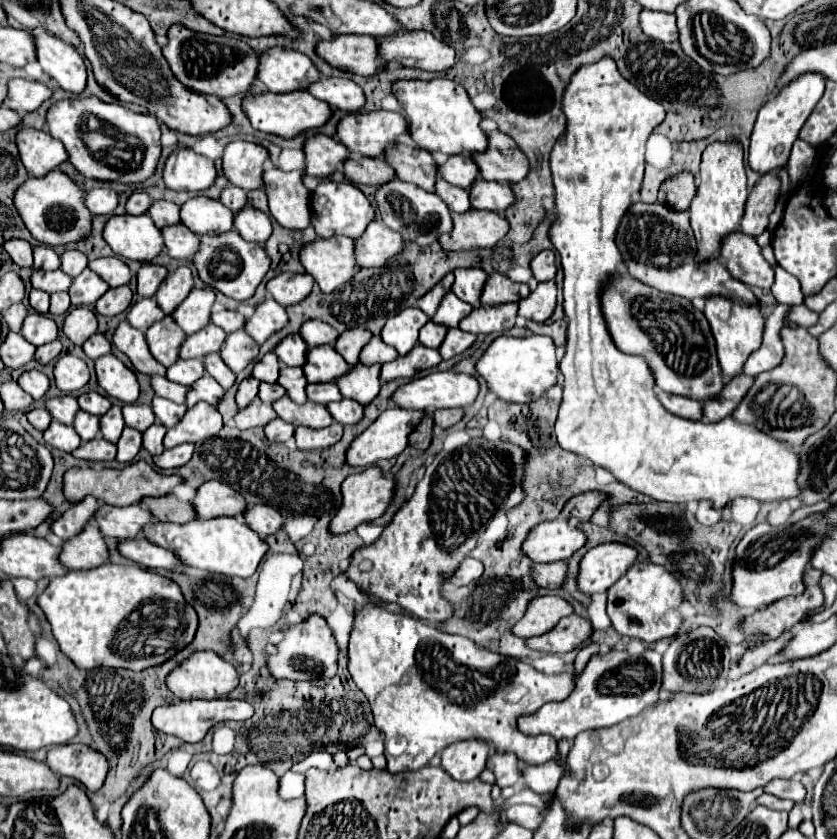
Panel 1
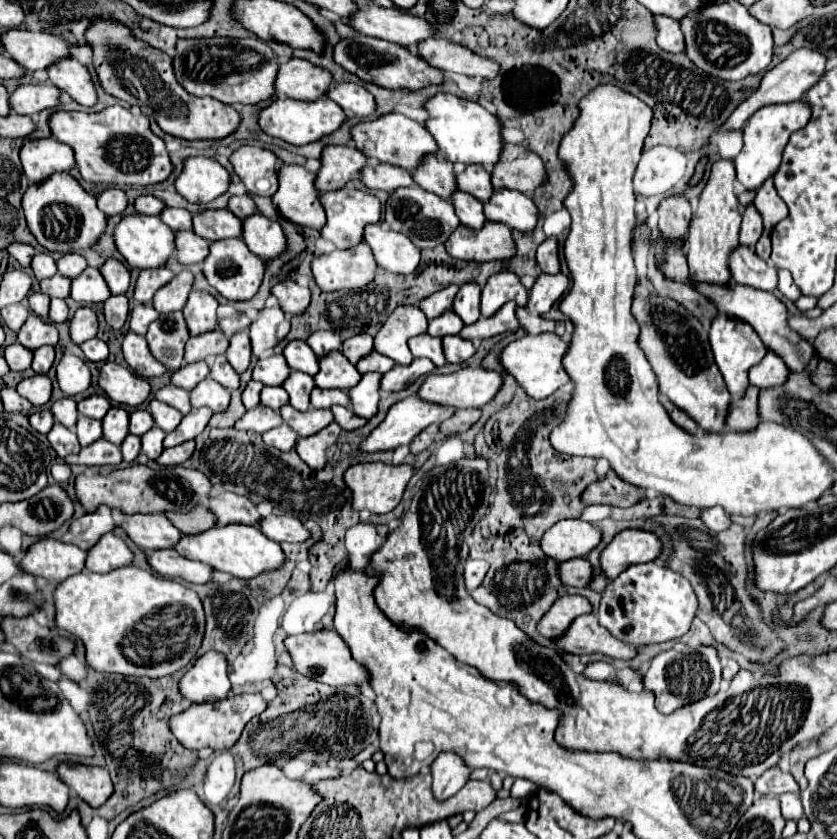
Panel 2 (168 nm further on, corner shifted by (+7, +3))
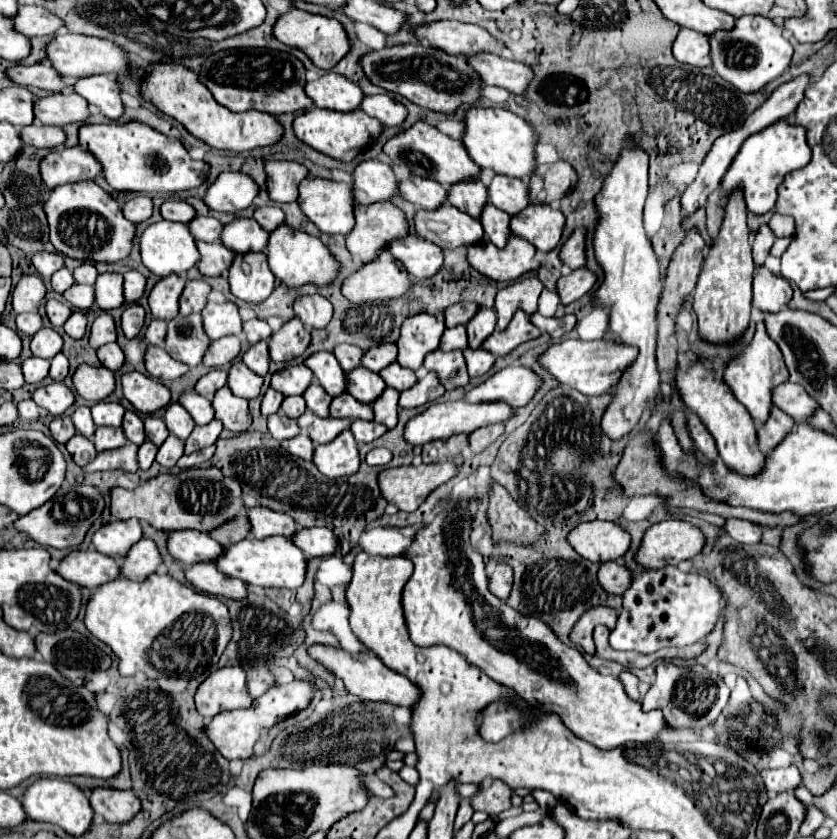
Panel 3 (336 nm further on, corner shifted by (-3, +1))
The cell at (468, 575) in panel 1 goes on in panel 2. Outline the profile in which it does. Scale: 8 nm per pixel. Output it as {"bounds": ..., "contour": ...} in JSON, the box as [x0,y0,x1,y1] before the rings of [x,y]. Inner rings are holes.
{"bounds":[464,559,490,591],"contour":[[[468,559],[468,561],[466,561],[464,579],[466,579],[466,589],[468,589],[468,591],[472,591],[472,589],[476,589],[476,587],[482,585],[488,567],[490,567],[490,565],[488,565],[486,561],[474,561],[474,559]]]}

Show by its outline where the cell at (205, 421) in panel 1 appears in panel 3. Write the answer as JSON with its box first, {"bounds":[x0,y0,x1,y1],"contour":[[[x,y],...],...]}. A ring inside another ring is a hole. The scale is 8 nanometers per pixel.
{"bounds":[184,421,222,453],"contour":[[[210,421],[208,425],[196,425],[194,431],[190,433],[190,437],[186,439],[186,447],[184,447],[184,453],[194,453],[194,451],[200,451],[212,443],[216,443],[218,435],[222,431],[222,425],[220,421]]]}

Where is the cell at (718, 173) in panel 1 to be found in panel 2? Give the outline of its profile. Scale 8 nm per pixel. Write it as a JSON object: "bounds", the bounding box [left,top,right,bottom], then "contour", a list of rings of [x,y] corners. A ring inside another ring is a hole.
{"bounds":[688,161,740,285],"contour":[[[716,161],[710,171],[710,179],[700,195],[700,203],[696,209],[696,215],[690,223],[690,235],[688,235],[688,267],[690,267],[690,279],[694,283],[724,283],[728,285],[732,281],[728,259],[732,251],[740,245],[738,243],[738,231],[740,231],[740,213],[738,213],[738,197],[734,195],[734,181],[736,171],[732,161]]]}

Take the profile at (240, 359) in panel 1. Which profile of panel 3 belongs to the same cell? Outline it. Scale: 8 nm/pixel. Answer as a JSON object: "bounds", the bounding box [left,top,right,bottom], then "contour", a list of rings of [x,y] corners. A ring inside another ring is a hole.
{"bounds":[242,341,270,375],"contour":[[[258,341],[256,345],[250,345],[248,351],[242,355],[242,361],[244,361],[244,365],[246,365],[248,369],[252,369],[254,373],[266,375],[266,373],[268,373],[268,363],[270,363],[266,341]]]}

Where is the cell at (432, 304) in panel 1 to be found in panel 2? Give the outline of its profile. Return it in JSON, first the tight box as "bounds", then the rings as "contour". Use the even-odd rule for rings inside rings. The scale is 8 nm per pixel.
{"bounds":[420,285,458,319],"contour":[[[450,285],[450,287],[446,287],[446,291],[438,291],[438,295],[430,295],[426,299],[422,299],[420,309],[426,313],[428,319],[440,317],[448,309],[452,309],[452,303],[454,303],[456,293],[458,293],[458,287]]]}

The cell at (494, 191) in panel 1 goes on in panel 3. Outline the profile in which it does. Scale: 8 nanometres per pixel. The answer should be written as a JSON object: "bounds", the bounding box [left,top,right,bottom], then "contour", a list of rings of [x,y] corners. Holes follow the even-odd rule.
{"bounds":[512,205,564,253],"contour":[[[534,205],[512,217],[512,233],[530,241],[540,253],[548,253],[560,241],[564,227],[562,211],[550,205]]]}

